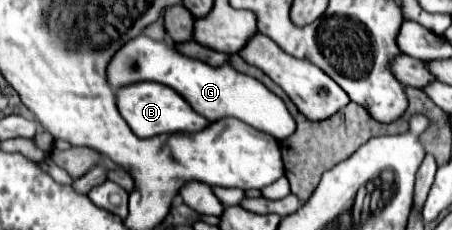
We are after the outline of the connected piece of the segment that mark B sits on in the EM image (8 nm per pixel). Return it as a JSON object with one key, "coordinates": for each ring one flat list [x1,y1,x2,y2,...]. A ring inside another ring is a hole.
{"coordinates":[[151,81,127,85,127,89,117,89,117,109,137,137,153,137,159,133,193,133,209,125,209,121,195,113,179,93,175,93,171,87]]}

